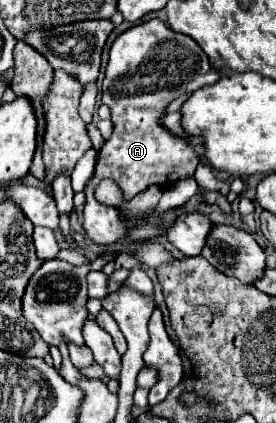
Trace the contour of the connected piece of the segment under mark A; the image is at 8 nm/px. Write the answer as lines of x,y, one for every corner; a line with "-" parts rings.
160,19
134,25
116,37
110,47
110,61
102,85
102,103
112,111
114,133
100,149
94,177
84,189
86,205
82,227
94,243
110,245
126,233
118,207
108,207
94,197
94,189
102,179
112,179
122,189
124,201
130,201
152,183
168,187
168,183
174,183
180,175
194,175
200,155
196,149
190,149
186,141
180,145
180,137
168,133
158,119
172,99
190,93
190,83
216,83
218,79
220,75
210,67
200,45
188,35
172,31

